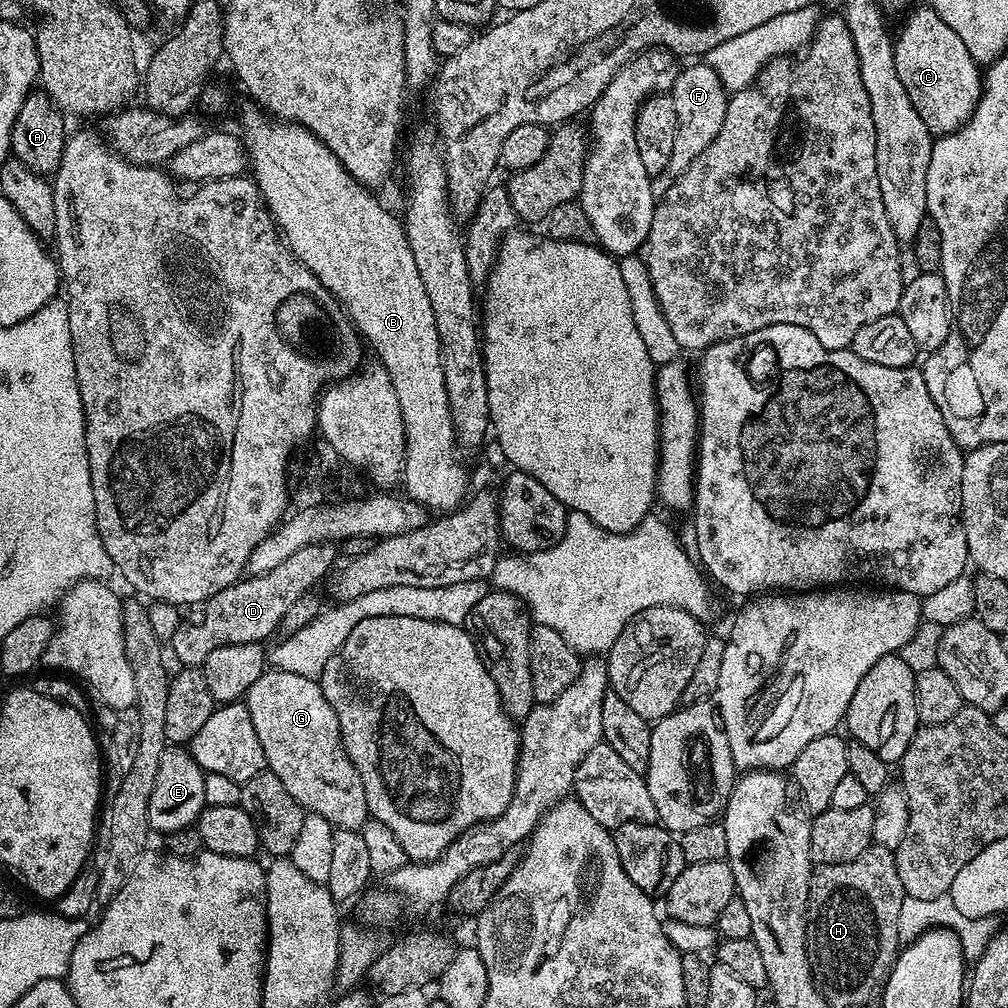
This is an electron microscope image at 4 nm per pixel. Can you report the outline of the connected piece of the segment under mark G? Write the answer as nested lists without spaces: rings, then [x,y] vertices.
[[[265,670],[250,686],[246,697],[250,710],[250,722],[254,722],[254,730],[258,734],[258,743],[262,746],[262,754],[267,771],[273,772],[286,786],[290,798],[297,800],[309,813],[317,812],[336,828],[359,830],[370,818],[366,790],[362,786],[362,778],[350,762],[344,749],[342,734],[338,726],[338,714],[334,714],[334,706],[326,702],[326,694],[319,683],[310,678],[302,678],[302,674]]]

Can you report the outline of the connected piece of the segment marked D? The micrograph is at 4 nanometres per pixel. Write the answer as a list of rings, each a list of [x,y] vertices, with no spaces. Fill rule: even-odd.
[[[335,543],[308,544],[279,563],[274,570],[249,575],[218,590],[218,594],[204,601],[204,613],[201,614],[200,620],[194,621],[193,624],[182,622],[178,630],[174,630],[170,652],[172,648],[173,654],[181,660],[181,665],[200,666],[213,650],[218,650],[218,646],[267,641],[267,636],[279,629],[282,618],[295,606],[298,598],[313,591],[317,587],[316,582],[333,571],[332,563],[335,562],[336,556],[338,557],[338,548]]]

